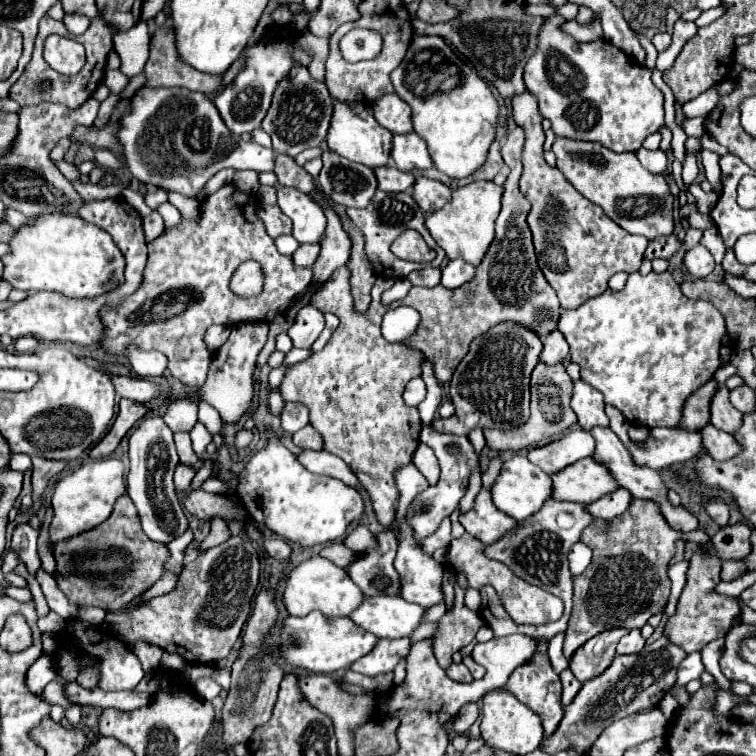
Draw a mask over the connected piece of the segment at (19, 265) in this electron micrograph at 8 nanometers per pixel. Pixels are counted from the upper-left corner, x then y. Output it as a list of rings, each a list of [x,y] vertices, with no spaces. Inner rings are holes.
[[[44,214],[14,230],[10,252],[2,256],[4,280],[18,290],[54,290],[70,298],[92,298],[118,284],[124,256],[112,238],[98,226],[72,214]]]

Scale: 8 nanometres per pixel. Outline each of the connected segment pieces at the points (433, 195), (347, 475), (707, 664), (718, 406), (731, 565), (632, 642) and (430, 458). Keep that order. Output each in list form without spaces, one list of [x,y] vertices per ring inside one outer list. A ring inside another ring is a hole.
[[[418,176],[416,186],[412,186],[412,198],[426,214],[430,214],[450,200],[450,190],[448,190],[448,186],[444,186],[438,180]],[[432,206],[434,206],[434,210],[432,210]]]
[[[302,450],[298,454],[298,462],[304,464],[306,470],[312,474],[334,476],[334,478],[340,478],[342,482],[346,482],[348,486],[360,486],[354,472],[338,456],[334,456],[326,450]]]
[[[724,637],[707,644],[701,651],[702,662],[705,670],[715,678],[717,684],[724,690],[731,692],[730,681],[722,674],[719,659],[722,656]]]
[[[718,384],[720,390],[716,390],[716,398],[712,398],[712,424],[718,428],[718,430],[724,430],[724,432],[736,432],[742,424],[742,414],[730,404],[730,398],[728,398],[728,388],[724,384]]]
[[[742,560],[738,562],[724,562],[720,572],[722,581],[731,581],[733,578],[738,578],[738,574],[744,574],[746,572],[746,564]]]
[[[630,630],[618,644],[618,654],[636,654],[644,648],[644,638],[640,636],[640,630]]]
[[[420,444],[418,450],[414,452],[412,462],[418,466],[418,470],[428,478],[428,482],[434,486],[440,476],[440,464],[436,462],[436,456],[432,454],[432,448],[426,444]]]

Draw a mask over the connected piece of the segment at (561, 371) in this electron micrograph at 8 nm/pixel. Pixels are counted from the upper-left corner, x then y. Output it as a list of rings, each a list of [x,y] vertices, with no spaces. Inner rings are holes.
[[[538,362],[532,370],[532,382],[530,382],[530,394],[532,394],[532,402],[530,402],[530,418],[524,426],[516,428],[516,430],[484,430],[484,438],[486,438],[486,446],[490,450],[522,450],[522,448],[530,448],[530,446],[538,446],[538,442],[570,428],[576,424],[576,414],[570,408],[570,398],[572,398],[572,378],[568,376],[566,368],[562,362],[558,362],[556,366],[544,366],[544,362]]]

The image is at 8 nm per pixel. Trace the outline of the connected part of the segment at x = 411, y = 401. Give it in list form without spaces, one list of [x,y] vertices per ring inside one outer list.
[[[414,378],[408,382],[406,390],[404,390],[404,402],[408,406],[418,406],[426,396],[426,386],[424,386],[424,380],[422,378]]]

